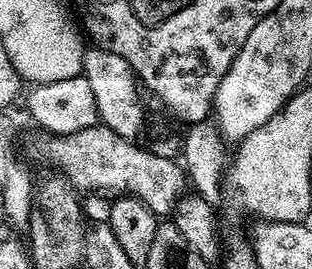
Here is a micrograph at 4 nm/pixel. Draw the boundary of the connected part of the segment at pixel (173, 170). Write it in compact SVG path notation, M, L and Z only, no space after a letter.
M103 124L88 126L74 134L45 134L30 144L29 150L37 158L46 158L53 166L58 166L60 173L73 183L73 189L85 194L109 194L108 196L135 196L151 208L158 216L172 215L177 209L177 202L187 193L187 175L180 161L159 156L152 148L145 150L136 146L136 141L119 136Z

